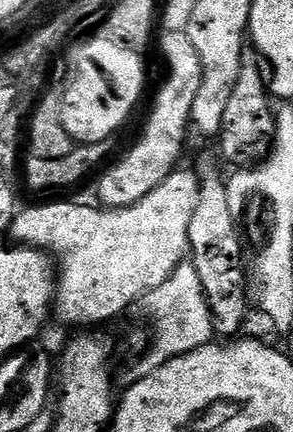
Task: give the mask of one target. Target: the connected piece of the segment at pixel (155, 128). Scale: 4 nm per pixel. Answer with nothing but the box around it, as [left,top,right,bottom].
[98,29,201,207]

